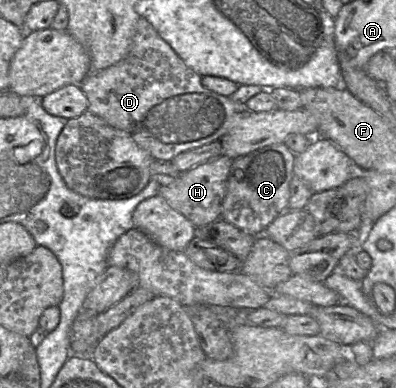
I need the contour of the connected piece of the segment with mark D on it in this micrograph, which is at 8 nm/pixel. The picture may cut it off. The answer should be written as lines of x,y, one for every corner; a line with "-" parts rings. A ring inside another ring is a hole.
139,17
128,54
116,64
89,74
80,84
93,115
113,128
127,132
135,143
159,161
170,162
175,156
219,141
228,131
232,117
245,105
218,95
201,84
201,76
187,67
153,26

